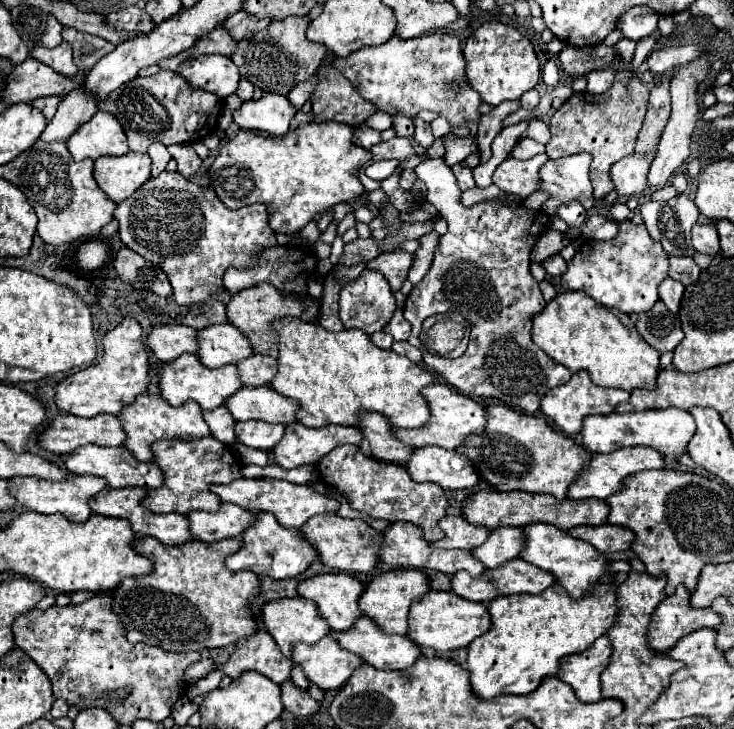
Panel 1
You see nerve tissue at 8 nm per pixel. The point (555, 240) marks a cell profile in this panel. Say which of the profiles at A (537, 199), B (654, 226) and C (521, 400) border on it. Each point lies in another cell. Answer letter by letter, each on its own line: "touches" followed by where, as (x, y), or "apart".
A: apart
B: apart
C: touches (535, 243)

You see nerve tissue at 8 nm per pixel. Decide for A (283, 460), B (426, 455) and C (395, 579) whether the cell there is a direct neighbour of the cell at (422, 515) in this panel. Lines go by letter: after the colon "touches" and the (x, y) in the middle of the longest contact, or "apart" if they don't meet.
A: touches (334, 448)
B: touches (423, 481)
C: apart

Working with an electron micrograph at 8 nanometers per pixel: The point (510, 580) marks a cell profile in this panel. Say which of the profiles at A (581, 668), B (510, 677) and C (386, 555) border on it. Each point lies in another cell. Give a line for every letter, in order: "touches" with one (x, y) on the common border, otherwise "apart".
A: apart
B: touches (522, 593)
C: touches (470, 573)

